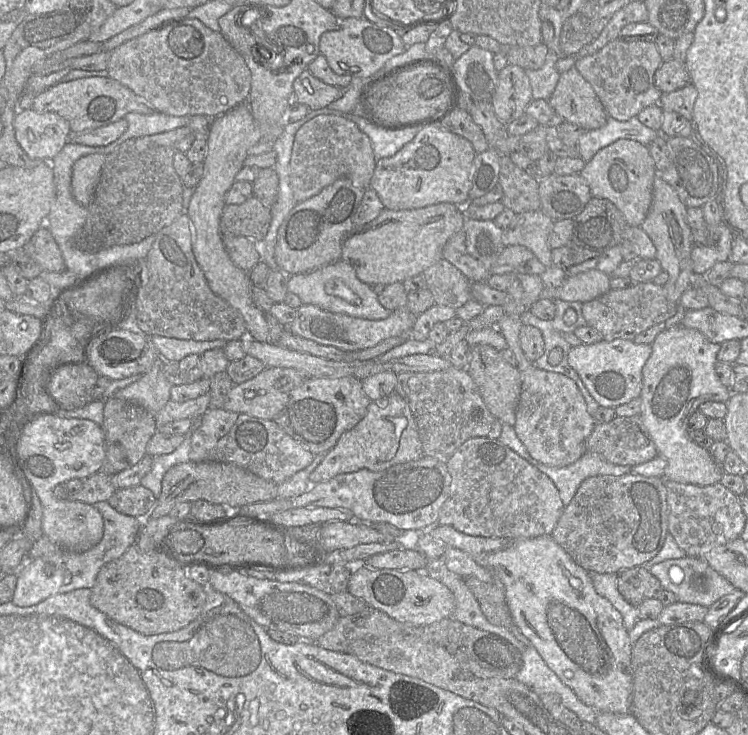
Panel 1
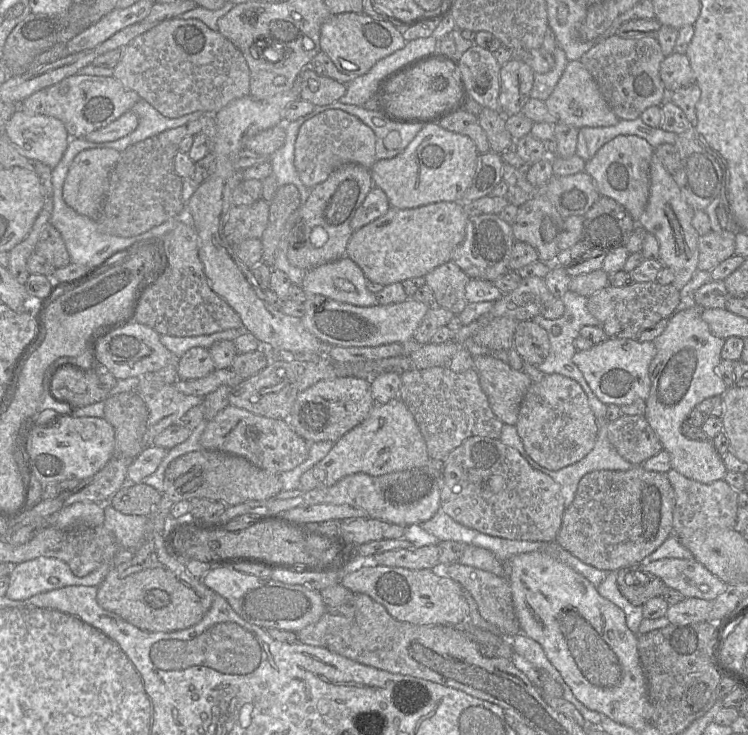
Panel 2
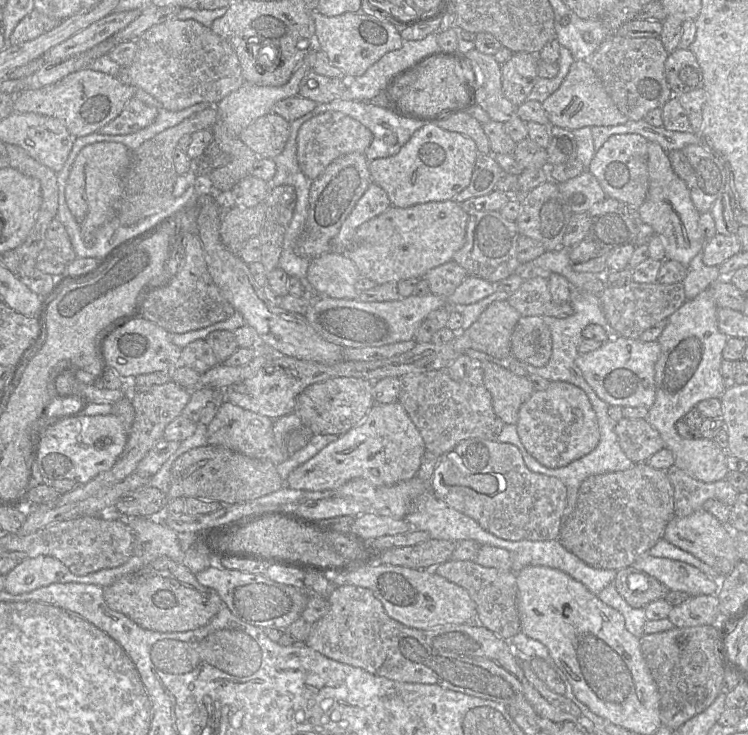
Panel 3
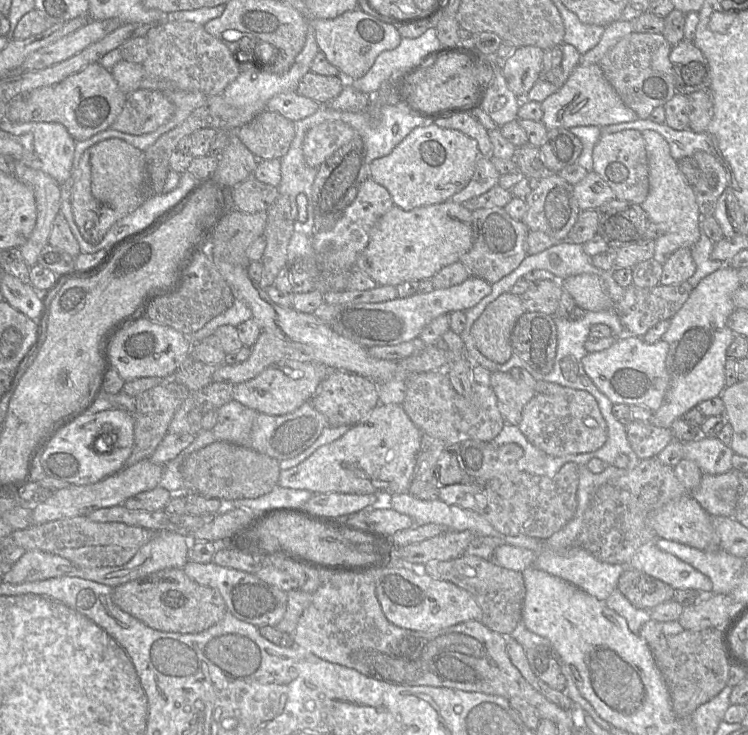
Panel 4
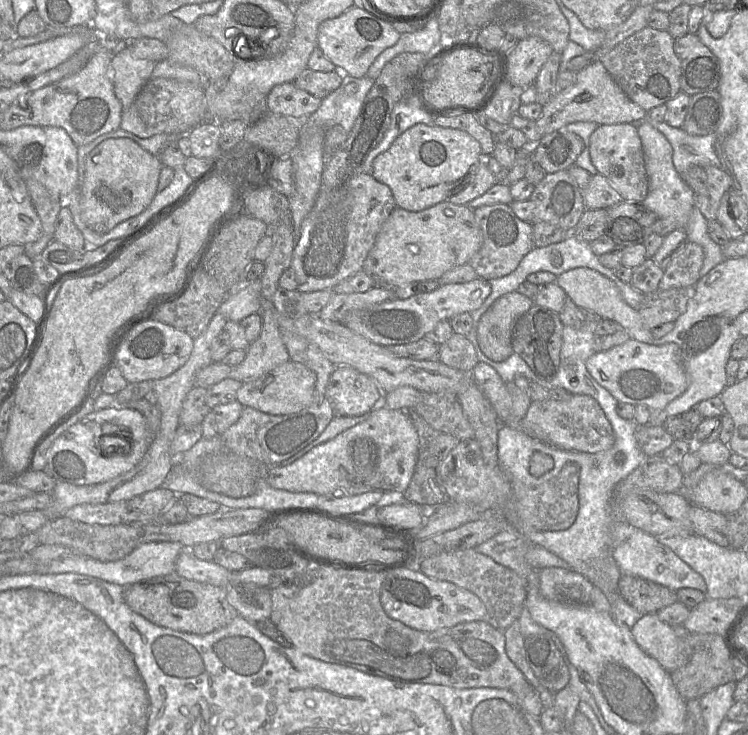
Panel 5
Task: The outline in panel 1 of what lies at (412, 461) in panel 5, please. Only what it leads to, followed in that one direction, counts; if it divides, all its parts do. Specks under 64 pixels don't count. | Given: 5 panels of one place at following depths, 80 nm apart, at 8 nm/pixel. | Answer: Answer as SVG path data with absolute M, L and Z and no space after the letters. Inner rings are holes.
M393 392L386 399L371 401L364 418L340 436L309 478L312 484L317 484L337 475L361 469L380 472L397 464L417 460L422 456L424 456L422 443L411 411L405 401Z

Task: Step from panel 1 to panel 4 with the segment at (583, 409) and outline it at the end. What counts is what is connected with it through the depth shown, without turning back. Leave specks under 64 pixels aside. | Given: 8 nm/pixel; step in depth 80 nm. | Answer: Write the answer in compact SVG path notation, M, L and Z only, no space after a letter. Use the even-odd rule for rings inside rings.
M567 387L556 395L535 393L524 406L518 427L533 446L554 457L596 451L608 436L607 423L595 398L587 391Z

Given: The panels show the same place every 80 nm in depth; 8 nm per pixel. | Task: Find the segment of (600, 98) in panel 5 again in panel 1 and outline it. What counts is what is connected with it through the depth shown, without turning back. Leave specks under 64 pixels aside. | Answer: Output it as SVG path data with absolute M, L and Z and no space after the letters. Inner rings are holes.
M575 66L560 75L548 102L564 122L575 124L584 131L601 128L608 119L594 89Z

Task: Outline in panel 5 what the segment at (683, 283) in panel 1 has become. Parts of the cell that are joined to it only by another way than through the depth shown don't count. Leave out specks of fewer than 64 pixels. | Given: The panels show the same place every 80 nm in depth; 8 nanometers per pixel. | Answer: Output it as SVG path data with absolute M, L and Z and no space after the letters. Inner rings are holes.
M644 123L637 130L643 146L648 177L648 194L642 203L658 218L674 218L677 229L685 229L695 205L696 194L676 171L672 157L673 149L666 137L650 123Z

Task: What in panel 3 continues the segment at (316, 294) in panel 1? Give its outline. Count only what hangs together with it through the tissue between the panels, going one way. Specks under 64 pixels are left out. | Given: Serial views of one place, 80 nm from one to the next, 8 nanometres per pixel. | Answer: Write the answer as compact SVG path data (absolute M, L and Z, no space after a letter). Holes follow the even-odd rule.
M326 253L311 260L307 278L318 295L357 300L356 283L361 274L346 254Z

